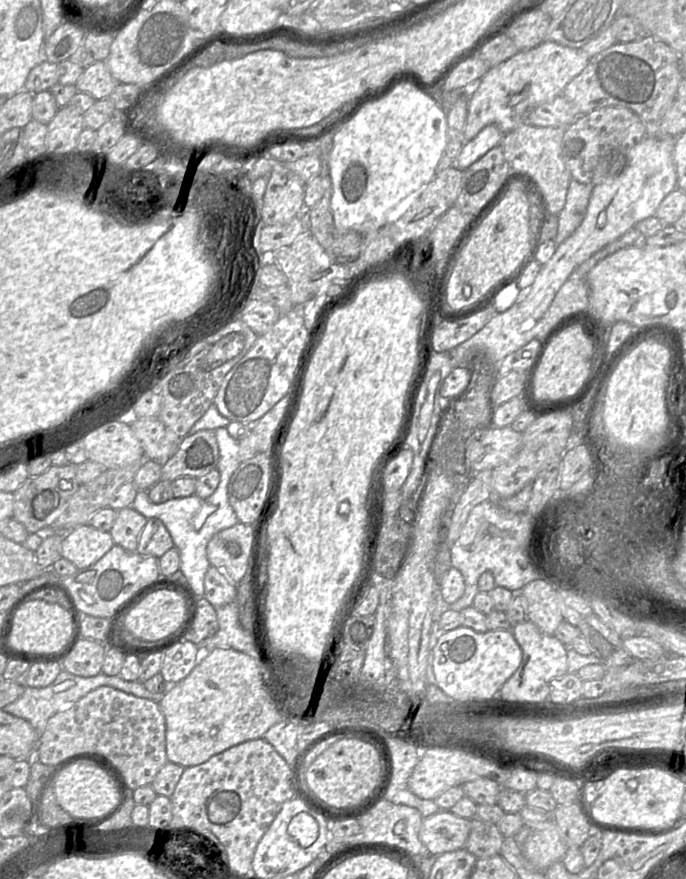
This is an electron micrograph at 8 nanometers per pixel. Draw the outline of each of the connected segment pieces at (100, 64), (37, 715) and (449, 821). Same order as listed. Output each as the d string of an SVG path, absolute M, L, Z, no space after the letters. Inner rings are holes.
M104 60L96 61L85 68L75 83L79 92L84 92L95 100L107 98L117 84Z
M61 671L56 679L49 686L42 688L24 687L23 694L14 702L6 705L2 710L14 717L21 718L28 722L37 731L37 744L42 736L42 731L49 717L57 712L69 709L76 701L88 692L97 688L112 688L126 694L142 699L149 699L155 702L157 696L151 694L137 680L124 680L120 677L109 677L107 675L84 675L75 676L67 671Z
M441 810L422 819L419 839L430 854L439 856L464 848L469 833L470 819L456 816L449 810Z

